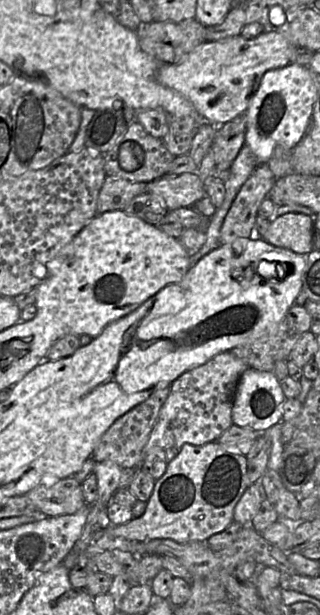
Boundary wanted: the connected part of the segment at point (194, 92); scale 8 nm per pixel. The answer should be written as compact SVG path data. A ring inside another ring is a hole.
M263 31L253 39L244 39L239 34L218 41L204 41L177 63L160 63L156 79L189 100L202 121L219 126L247 110L264 73L290 64L295 48L286 36L276 31Z

